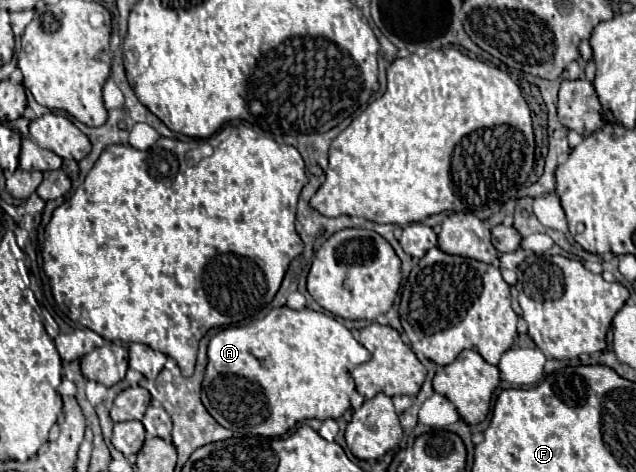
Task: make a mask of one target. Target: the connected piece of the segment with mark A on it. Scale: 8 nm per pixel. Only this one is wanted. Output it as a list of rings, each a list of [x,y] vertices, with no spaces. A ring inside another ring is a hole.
[[[287,306],[271,310],[265,318],[247,326],[229,326],[217,332],[209,342],[209,364],[203,380],[203,392],[209,398],[209,414],[235,432],[257,436],[283,436],[295,424],[317,418],[341,418],[349,410],[349,396],[355,392],[351,370],[369,360],[369,352],[353,334],[333,316],[309,308],[291,310]]]

